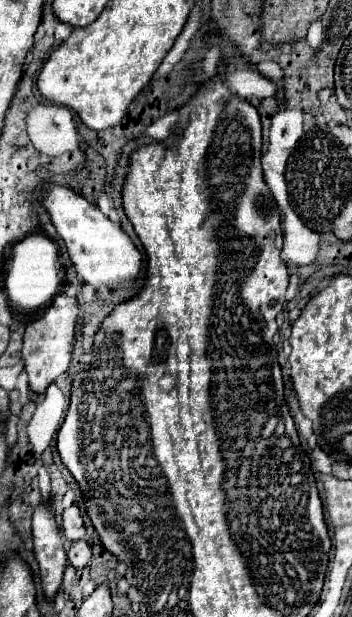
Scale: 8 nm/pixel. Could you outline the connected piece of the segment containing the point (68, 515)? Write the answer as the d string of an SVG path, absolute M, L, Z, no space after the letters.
M77 502L63 512L63 518L61 518L61 520L63 520L63 522L61 522L63 536L65 536L69 542L75 542L75 540L83 540L83 538L85 538L87 530L85 530L83 516L81 516L81 510L79 510L79 504L77 504Z

